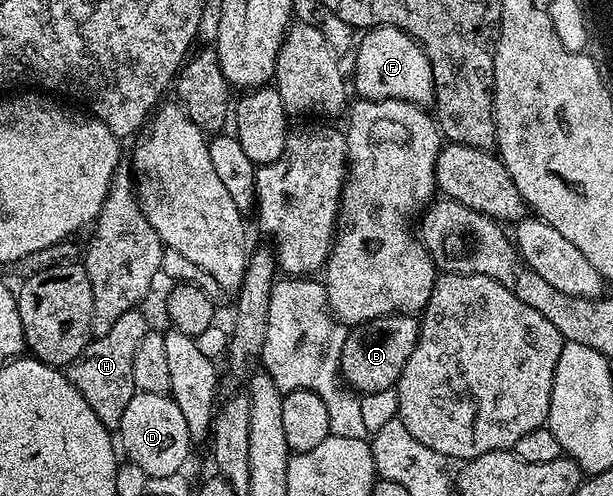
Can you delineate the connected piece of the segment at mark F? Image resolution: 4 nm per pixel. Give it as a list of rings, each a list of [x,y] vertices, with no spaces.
[[[377,25],[365,32],[356,49],[356,94],[365,101],[385,101],[393,97],[399,101],[413,101],[428,107],[433,104],[434,75],[426,51],[406,31],[393,25]]]

